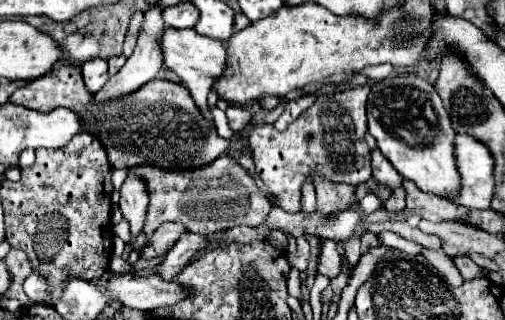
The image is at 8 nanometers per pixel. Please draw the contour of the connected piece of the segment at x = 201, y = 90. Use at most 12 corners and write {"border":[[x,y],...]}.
{"border":[[164,28],[164,66],[190,90],[198,110],[224,72],[224,44],[192,28]]}

